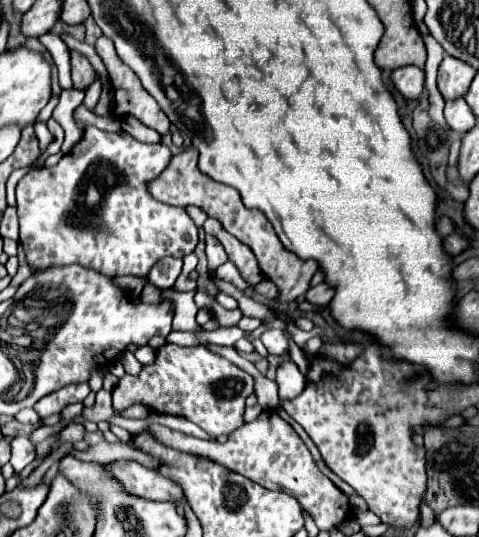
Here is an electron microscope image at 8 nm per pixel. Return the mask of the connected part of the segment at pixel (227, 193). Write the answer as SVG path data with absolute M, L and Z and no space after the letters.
M192 146L176 154L170 166L154 182L150 182L150 194L164 204L182 206L182 208L192 204L202 208L208 216L214 216L224 226L226 232L236 236L254 252L262 276L266 276L280 288L280 304L290 304L294 302L294 298L304 296L308 290L310 278L318 270L318 264L314 260L302 262L300 258L296 258L296 254L290 254L284 246L280 246L280 240L274 234L274 228L270 226L270 222L266 222L266 216L260 210L248 210L246 206L242 206L238 190L206 178L206 174L198 170L196 158L198 158L198 152Z

